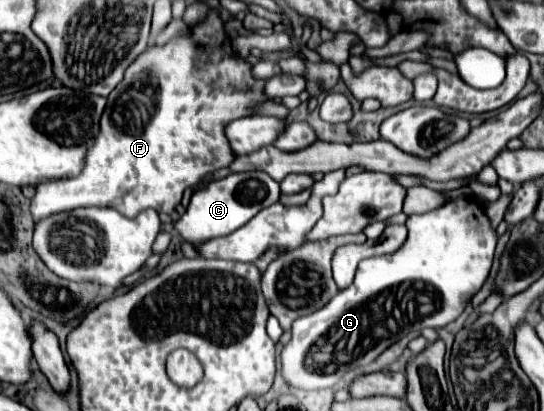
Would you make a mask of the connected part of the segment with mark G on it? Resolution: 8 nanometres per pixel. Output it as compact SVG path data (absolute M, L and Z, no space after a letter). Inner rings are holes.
M457 197L455 201L447 201L445 205L433 211L421 215L409 215L407 223L409 223L409 237L405 241L405 247L401 247L401 251L361 261L355 281L347 289L339 291L325 307L305 317L299 317L293 323L291 329L293 337L283 347L281 353L283 377L289 385L299 389L335 387L337 381L341 381L347 371L373 363L385 349L389 349L401 337L411 335L411 329L413 331L421 331L425 327L439 329L455 321L463 313L467 301L471 301L471 297L483 287L493 265L497 235L489 225L483 205L477 203L475 197Z

